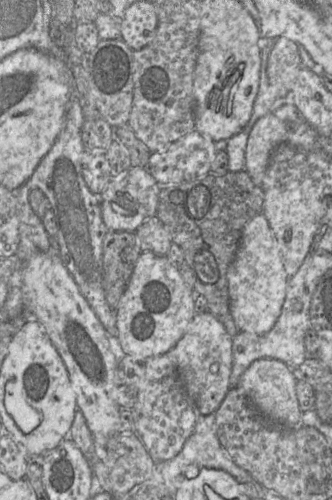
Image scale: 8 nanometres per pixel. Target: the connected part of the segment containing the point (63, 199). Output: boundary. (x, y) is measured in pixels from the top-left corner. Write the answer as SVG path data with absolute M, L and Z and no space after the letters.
M72 94L60 134L25 183L30 190L41 190L48 199L57 225L59 256L108 335L117 337L115 310L109 306L103 287L102 249L108 229L102 220L99 195L90 191L81 172L85 150L81 140L84 120L81 105Z

